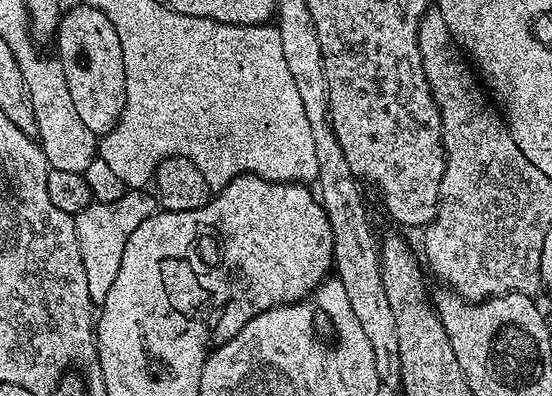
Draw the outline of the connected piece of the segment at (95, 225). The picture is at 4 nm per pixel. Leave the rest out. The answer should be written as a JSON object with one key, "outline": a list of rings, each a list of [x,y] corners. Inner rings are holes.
{"outline":[[[127,190],[124,196],[111,200],[108,204],[92,202],[89,207],[73,217],[77,230],[77,242],[81,250],[81,262],[85,262],[85,278],[89,285],[89,298],[92,305],[101,306],[105,294],[113,287],[117,270],[121,270],[121,254],[125,254],[125,242],[129,234],[157,211],[157,201],[150,191]]]}

